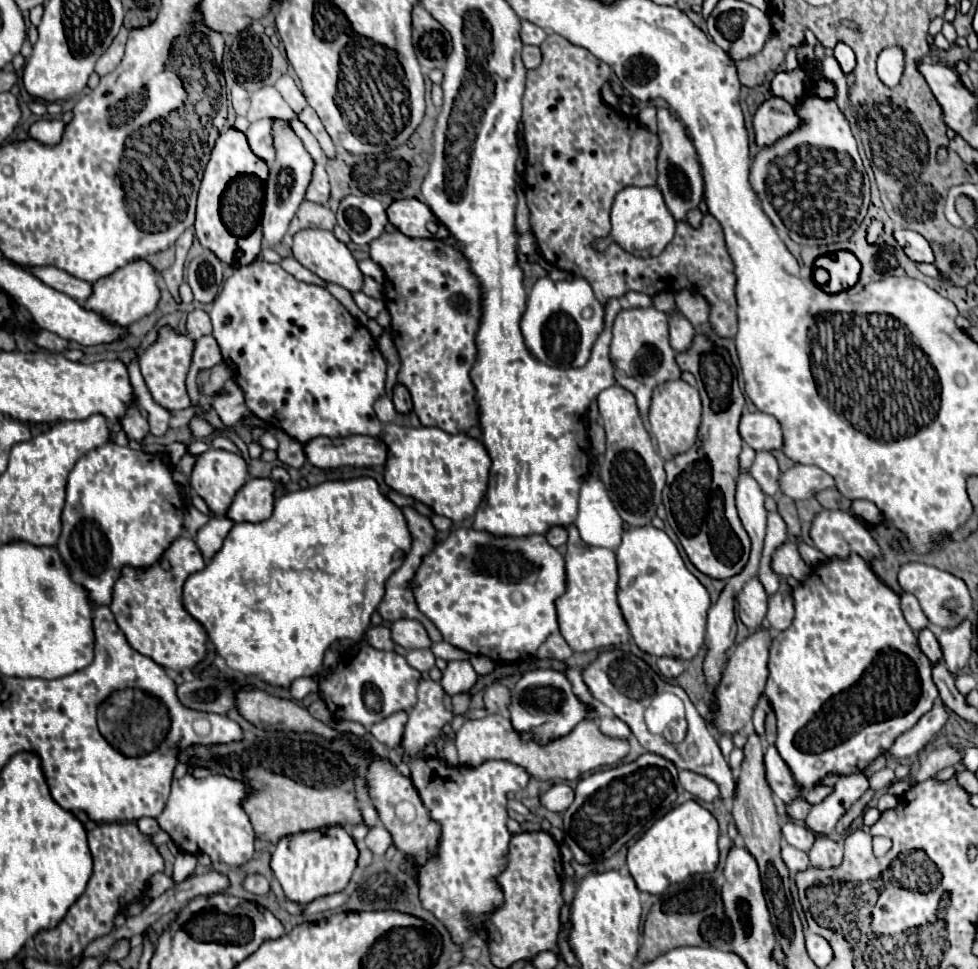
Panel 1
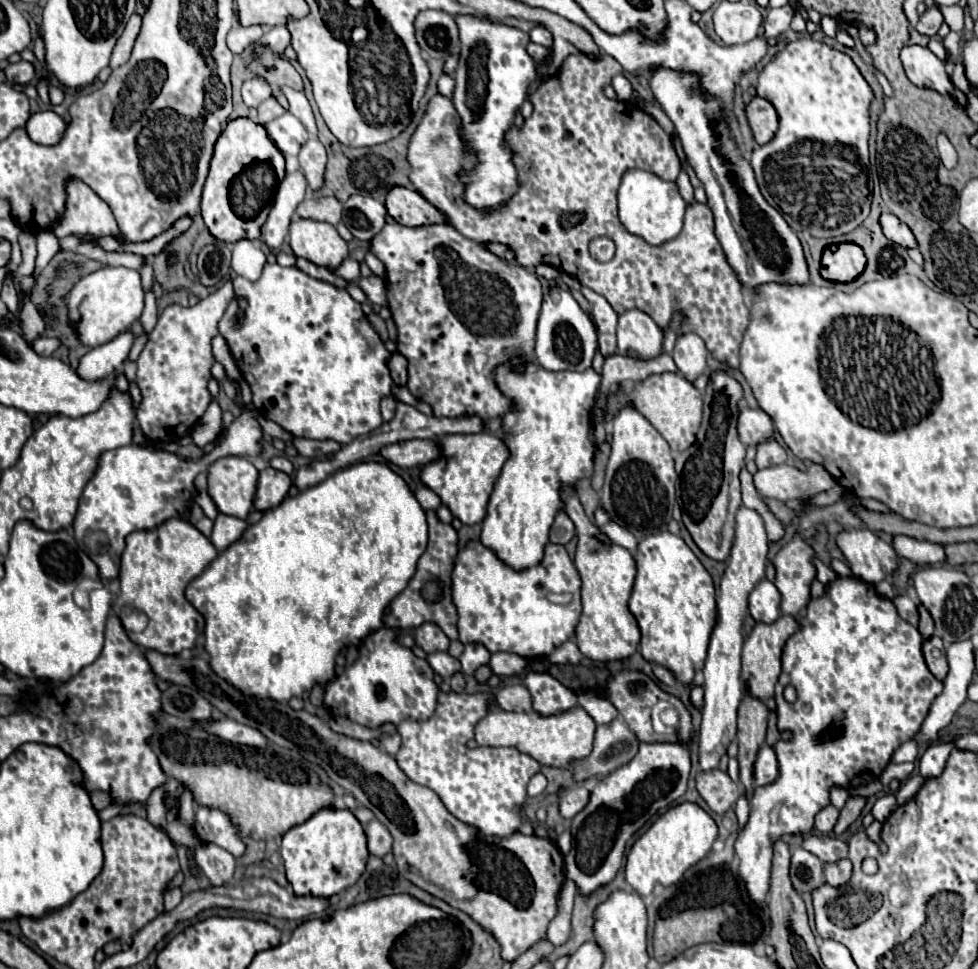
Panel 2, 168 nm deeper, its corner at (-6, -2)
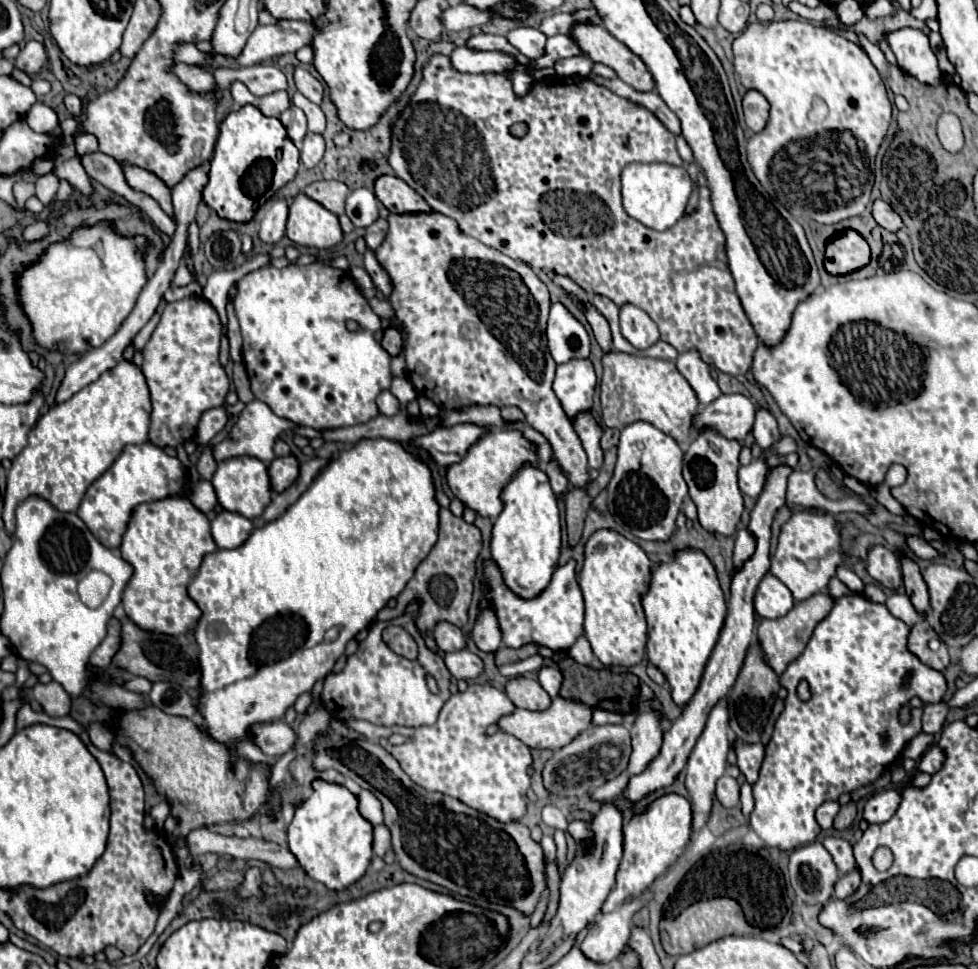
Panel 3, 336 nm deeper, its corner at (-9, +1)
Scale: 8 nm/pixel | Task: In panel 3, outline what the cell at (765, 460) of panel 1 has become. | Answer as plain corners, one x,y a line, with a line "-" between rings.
758,409
752,435
754,435
754,439
756,439
756,443
760,445
762,451
770,451
778,443
780,433
778,433
778,423
772,417
772,413
768,413
764,409

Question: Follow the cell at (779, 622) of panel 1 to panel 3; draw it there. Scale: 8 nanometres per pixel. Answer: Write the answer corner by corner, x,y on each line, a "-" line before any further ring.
798,511
780,531
778,549
772,555
770,573
790,589
794,601
804,601
828,589
828,581
830,577
834,577
834,571
840,563
840,537
832,515
812,515
808,511

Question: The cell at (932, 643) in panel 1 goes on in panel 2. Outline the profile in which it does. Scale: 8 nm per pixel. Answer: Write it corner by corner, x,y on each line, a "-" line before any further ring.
919,604
919,632
921,632
921,636
923,638
929,638
929,636
933,636
933,618
931,618
931,614
925,610
925,606
921,606

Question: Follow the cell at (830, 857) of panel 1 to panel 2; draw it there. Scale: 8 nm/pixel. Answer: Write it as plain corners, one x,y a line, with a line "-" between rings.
847,858
825,864
825,882
831,886
845,886
851,878
851,862

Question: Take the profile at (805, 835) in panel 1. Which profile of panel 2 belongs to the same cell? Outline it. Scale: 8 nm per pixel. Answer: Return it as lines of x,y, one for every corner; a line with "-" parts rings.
809,836
803,840
803,848
813,852
817,858
821,858
825,864
837,862
841,858
847,858
847,844
839,838
831,836

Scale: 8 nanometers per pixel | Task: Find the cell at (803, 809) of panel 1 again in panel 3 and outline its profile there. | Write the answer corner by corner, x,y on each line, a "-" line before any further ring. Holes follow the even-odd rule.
860,593
844,595
834,601
830,613
816,625
802,655
782,673
780,685
786,687
788,697
784,701
784,711
776,719
774,735
766,745
760,777
752,785
756,807
750,813
750,827
764,841
764,847
792,851
804,843
812,843
820,833
820,825
814,821
816,809
826,801
838,801
842,793
852,793
876,781
890,763
898,759
908,741
922,733
920,719
924,705
942,701
946,679
940,671
924,665
910,653
908,635
910,627
896,619
886,605
874,603
-
802,679
810,685
808,701
802,701
796,693
-
908,703
912,703
910,721
904,725
900,723
900,709

